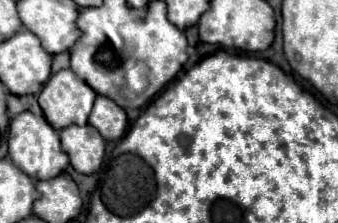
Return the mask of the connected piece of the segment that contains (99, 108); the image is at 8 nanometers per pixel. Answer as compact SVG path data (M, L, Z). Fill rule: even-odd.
M97 96L91 110L91 126L95 126L105 140L119 140L127 130L127 114L111 98Z

